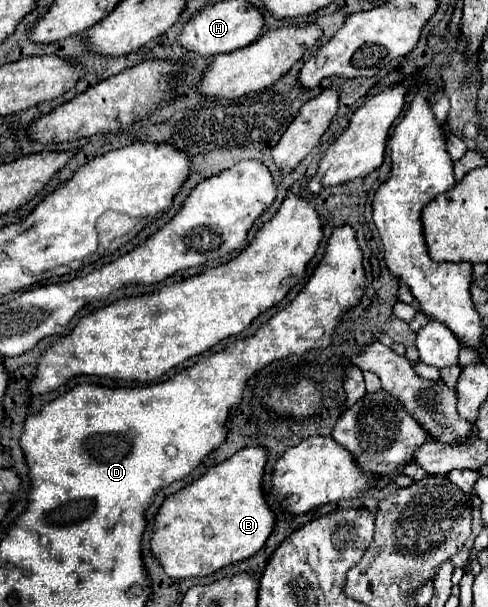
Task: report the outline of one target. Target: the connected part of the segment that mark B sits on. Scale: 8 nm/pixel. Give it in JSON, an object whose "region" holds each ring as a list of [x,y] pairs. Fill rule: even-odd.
{"region":[[[261,446],[243,448],[165,498],[153,518],[151,552],[169,578],[211,576],[223,566],[253,556],[265,544],[275,522],[261,494],[265,462],[267,454]]]}

